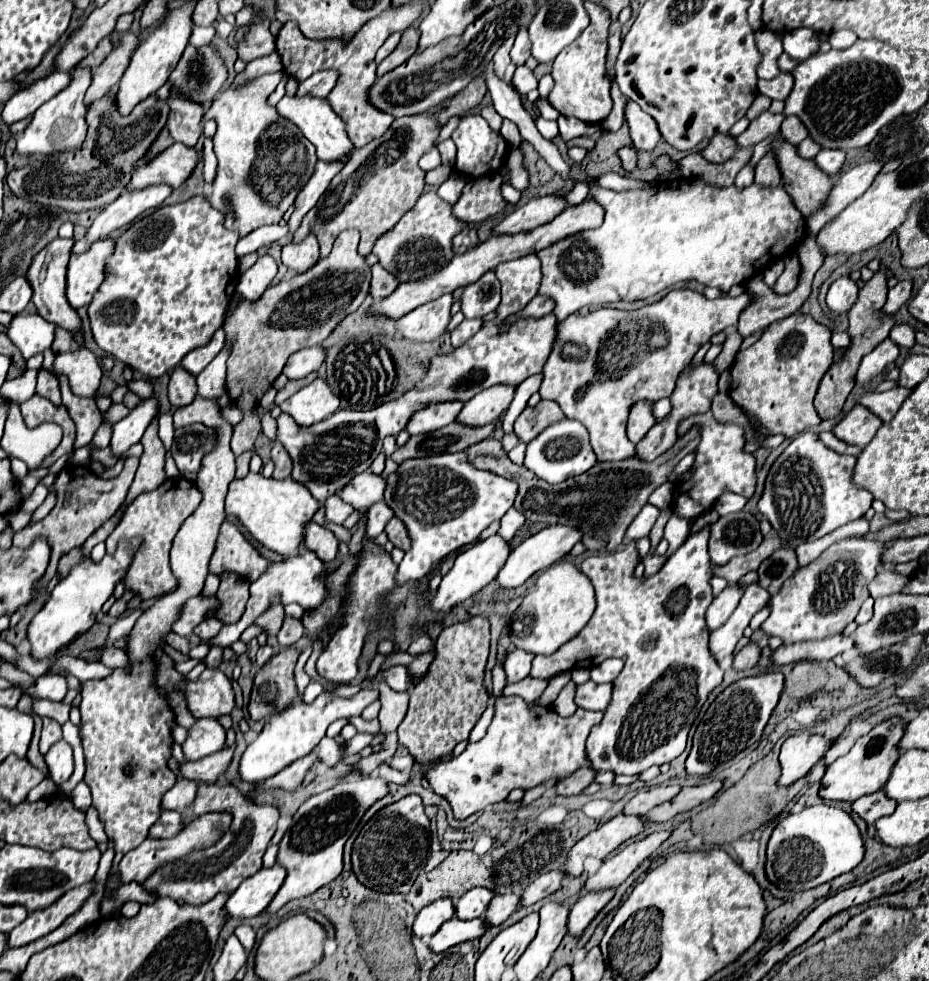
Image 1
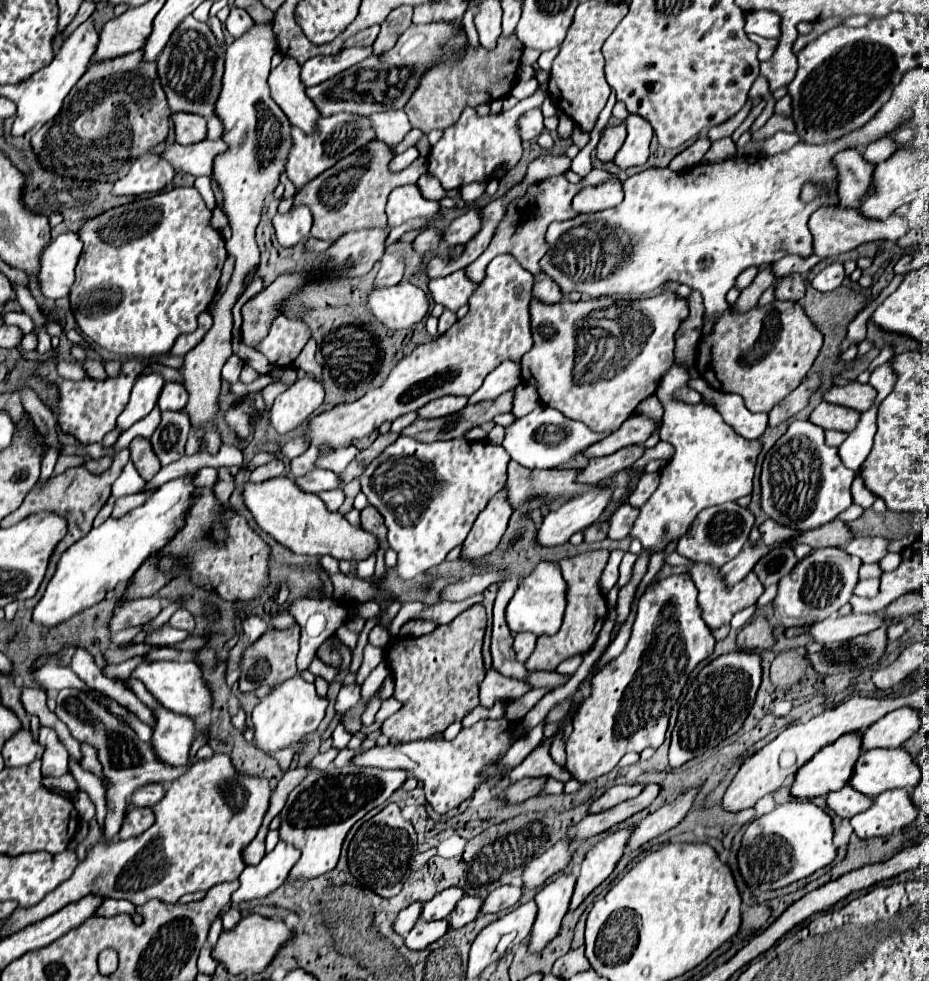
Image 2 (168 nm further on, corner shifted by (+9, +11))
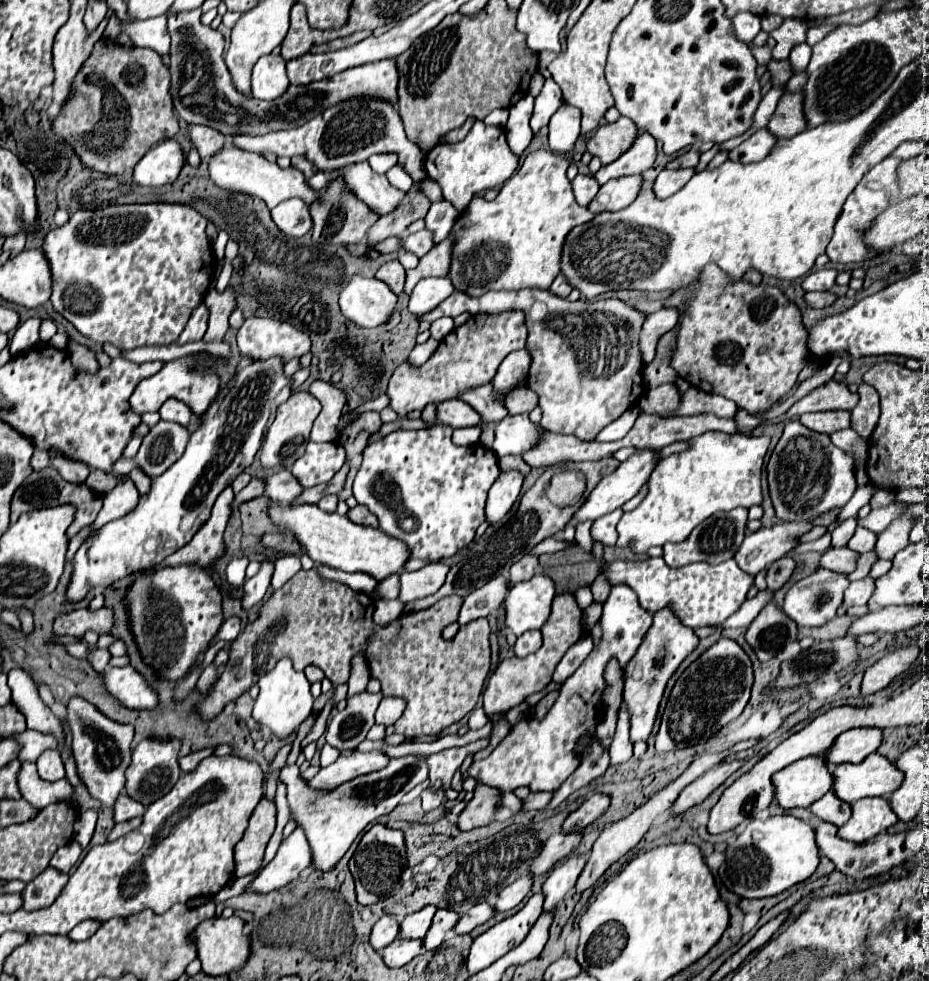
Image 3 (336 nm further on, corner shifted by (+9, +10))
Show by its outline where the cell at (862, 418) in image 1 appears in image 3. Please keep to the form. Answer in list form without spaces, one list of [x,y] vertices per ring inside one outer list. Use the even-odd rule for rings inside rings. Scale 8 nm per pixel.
[[[809,412],[809,414],[803,414],[799,420],[809,430],[833,434],[837,430],[851,426],[851,412]]]

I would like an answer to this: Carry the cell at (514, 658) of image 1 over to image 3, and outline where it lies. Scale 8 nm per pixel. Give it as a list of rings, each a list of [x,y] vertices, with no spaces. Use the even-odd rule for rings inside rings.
[[[531,630],[531,632],[521,634],[521,636],[517,638],[515,646],[513,646],[515,656],[525,658],[527,654],[531,654],[531,652],[539,650],[539,648],[541,648],[541,642],[543,642],[543,636],[541,636],[541,632],[539,632],[539,630]]]

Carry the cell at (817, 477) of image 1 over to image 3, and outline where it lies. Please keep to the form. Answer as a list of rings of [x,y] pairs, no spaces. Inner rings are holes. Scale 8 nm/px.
[[[793,420],[787,422],[781,440],[771,452],[767,464],[767,482],[775,516],[783,522],[801,522],[819,518],[829,510],[839,510],[851,500],[857,488],[853,460],[833,446],[829,436],[813,432],[801,426],[801,422]]]

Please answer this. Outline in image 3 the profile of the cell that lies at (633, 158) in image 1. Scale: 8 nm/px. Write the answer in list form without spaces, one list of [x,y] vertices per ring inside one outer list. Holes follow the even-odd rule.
[[[621,116],[613,124],[599,126],[597,132],[589,138],[587,150],[593,156],[599,156],[601,164],[609,164],[617,160],[633,144],[635,136],[637,136],[637,126],[633,124],[633,120]]]

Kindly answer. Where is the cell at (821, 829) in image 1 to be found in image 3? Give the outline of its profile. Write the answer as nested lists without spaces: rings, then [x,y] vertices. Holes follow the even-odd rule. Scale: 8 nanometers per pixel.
[[[791,814],[753,820],[743,834],[727,848],[725,862],[719,868],[723,884],[741,898],[767,898],[807,880],[819,866],[821,852],[817,850],[813,826]]]

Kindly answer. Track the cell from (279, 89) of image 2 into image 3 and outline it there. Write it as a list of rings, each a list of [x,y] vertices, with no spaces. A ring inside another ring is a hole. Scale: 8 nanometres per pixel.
[[[263,56],[253,66],[251,76],[253,96],[259,100],[275,100],[289,88],[289,78],[285,74],[285,60],[281,56]]]

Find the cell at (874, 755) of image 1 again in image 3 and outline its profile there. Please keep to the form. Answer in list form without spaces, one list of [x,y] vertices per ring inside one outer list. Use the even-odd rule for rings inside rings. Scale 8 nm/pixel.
[[[821,756],[801,758],[773,776],[775,798],[781,808],[809,808],[833,788],[833,772]]]

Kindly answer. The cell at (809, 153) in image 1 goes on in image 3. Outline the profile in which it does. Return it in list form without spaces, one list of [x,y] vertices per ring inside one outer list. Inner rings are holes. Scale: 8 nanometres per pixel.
[[[759,130],[750,138],[747,138],[743,144],[733,148],[729,152],[729,160],[749,164],[749,162],[759,162],[765,156],[769,156],[769,150],[773,150],[777,138],[769,130]]]

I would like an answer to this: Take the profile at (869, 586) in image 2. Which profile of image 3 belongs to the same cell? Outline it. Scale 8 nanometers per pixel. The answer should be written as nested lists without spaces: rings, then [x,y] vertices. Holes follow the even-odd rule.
[[[863,578],[857,582],[851,582],[849,588],[845,590],[845,606],[862,606],[866,605],[873,594],[875,580],[873,578]]]

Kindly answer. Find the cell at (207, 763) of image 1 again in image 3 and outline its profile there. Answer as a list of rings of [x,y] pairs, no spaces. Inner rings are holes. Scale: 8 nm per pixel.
[[[71,698],[67,704],[67,714],[63,718],[73,734],[73,758],[77,762],[77,772],[83,778],[89,794],[101,802],[103,808],[113,808],[113,802],[121,792],[125,792],[125,770],[131,760],[131,742],[133,742],[133,726],[113,722],[105,718],[97,706],[89,706],[85,698]]]

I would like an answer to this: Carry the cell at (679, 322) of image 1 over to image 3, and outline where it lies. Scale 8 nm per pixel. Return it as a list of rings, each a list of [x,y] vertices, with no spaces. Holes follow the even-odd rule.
[[[459,290],[453,292],[447,300],[443,300],[433,312],[421,316],[421,320],[435,322],[441,316],[459,316],[463,312],[469,314],[495,314],[501,310],[519,308],[525,312],[525,324],[529,328],[527,350],[531,354],[531,370],[527,378],[527,386],[537,392],[539,406],[543,410],[541,426],[559,434],[573,434],[581,440],[595,440],[597,432],[605,428],[609,422],[617,420],[625,410],[635,406],[641,396],[647,392],[643,384],[643,356],[639,348],[639,338],[643,332],[645,314],[619,298],[601,298],[601,300],[563,300],[549,290],[517,290],[517,292],[489,292],[481,298],[469,298]]]

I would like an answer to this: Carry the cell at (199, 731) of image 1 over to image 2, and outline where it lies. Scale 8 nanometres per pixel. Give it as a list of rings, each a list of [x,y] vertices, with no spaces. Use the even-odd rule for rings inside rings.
[[[153,709],[155,725],[151,735],[151,749],[155,757],[171,767],[183,767],[189,761],[189,747],[195,739],[195,723],[189,717],[169,713],[169,709]]]

